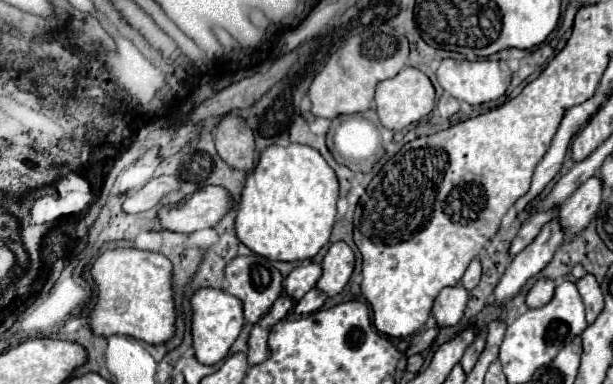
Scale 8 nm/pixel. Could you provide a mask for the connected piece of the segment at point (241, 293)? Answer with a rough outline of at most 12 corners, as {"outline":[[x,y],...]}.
{"outline":[[236,256],[222,288],[254,324],[282,292],[282,274],[264,256]]}

